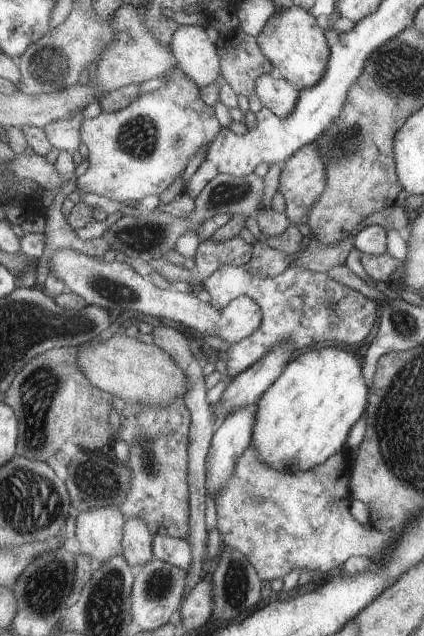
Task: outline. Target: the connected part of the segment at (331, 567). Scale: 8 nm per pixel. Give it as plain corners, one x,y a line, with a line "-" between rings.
248,447
232,469
232,477
214,493
216,505
216,529
220,539
230,549
240,551
256,569
260,581
272,581
276,577
288,575
292,569
310,569
324,575
332,575
342,569
342,563
350,555
362,555
368,559
382,559
384,553
394,543
394,533
368,533
362,523
350,515
350,459
344,449
334,457
328,457
322,465
308,471
278,471
256,459
256,451

